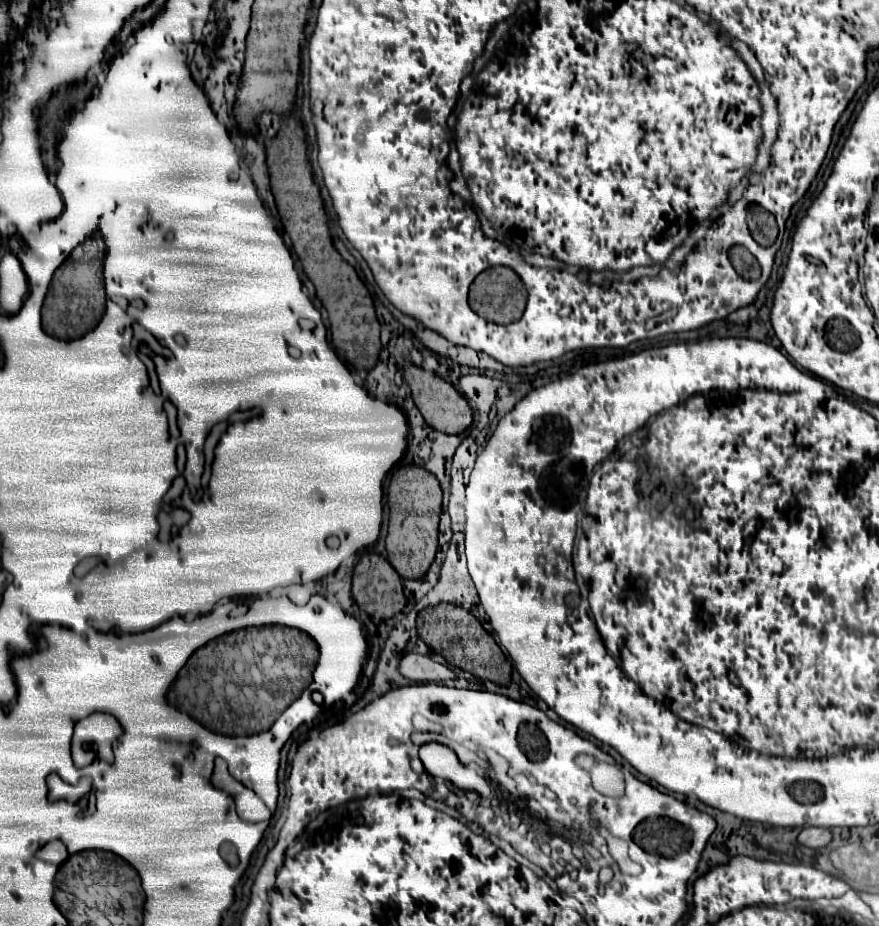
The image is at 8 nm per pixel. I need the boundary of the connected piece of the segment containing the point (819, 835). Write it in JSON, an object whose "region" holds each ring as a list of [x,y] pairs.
{"region":[[[803,828],[797,840],[809,848],[825,848],[833,840],[833,834],[827,828]]]}

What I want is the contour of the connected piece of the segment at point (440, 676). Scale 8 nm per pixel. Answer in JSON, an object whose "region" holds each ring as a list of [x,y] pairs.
{"region":[[[407,654],[401,658],[401,674],[407,676],[413,682],[445,682],[445,680],[455,680],[457,674],[451,670],[451,666],[433,662],[431,656],[421,656],[421,654]]]}

